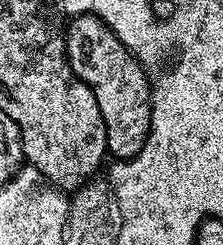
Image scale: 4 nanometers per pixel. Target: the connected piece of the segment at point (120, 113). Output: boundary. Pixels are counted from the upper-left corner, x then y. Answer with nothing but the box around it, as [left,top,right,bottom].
[65,17,151,159]

